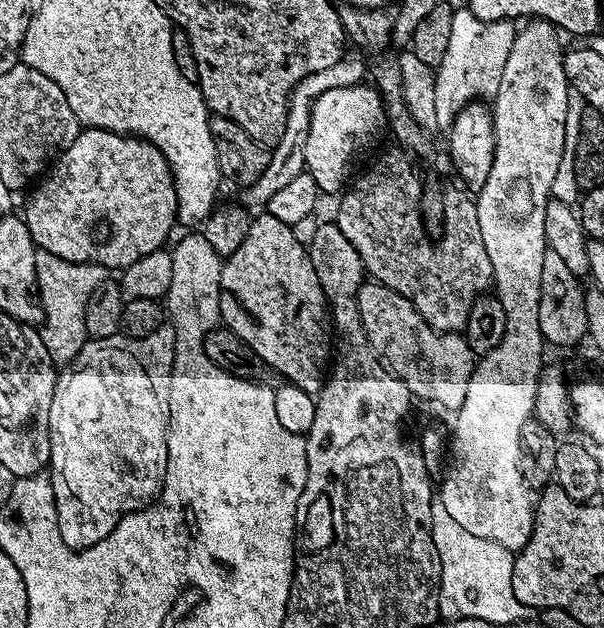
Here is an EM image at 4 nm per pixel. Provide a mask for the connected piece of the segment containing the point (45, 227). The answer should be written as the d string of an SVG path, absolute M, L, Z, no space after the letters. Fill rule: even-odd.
M98 127L81 130L74 145L61 153L40 185L29 197L22 218L37 248L68 262L97 263L105 269L129 267L138 257L161 250L167 244L164 242L172 226L178 223L172 166L153 143L135 135L120 135L117 131L102 131Z

